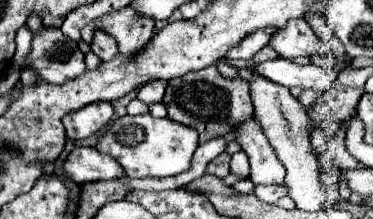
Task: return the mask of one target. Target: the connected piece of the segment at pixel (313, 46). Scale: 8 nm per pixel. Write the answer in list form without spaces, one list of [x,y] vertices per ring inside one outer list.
[[[293,19],[285,27],[277,29],[269,39],[269,47],[283,59],[295,59],[299,55],[313,53],[339,57],[317,39],[317,35],[313,33],[313,29],[305,19]]]

